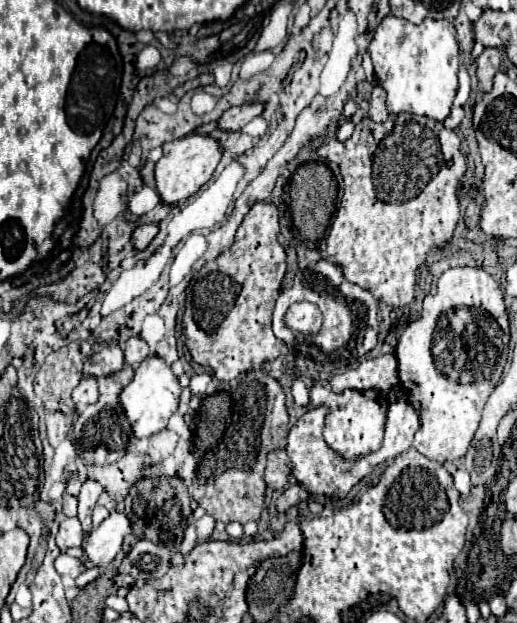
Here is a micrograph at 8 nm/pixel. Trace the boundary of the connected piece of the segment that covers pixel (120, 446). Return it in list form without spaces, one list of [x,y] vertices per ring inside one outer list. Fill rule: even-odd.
[[[123,366],[115,374],[101,376],[101,380],[99,380],[99,400],[95,404],[87,406],[75,422],[75,440],[77,442],[81,442],[87,448],[93,448],[95,444],[103,444],[105,450],[127,450],[129,448],[129,444],[133,442],[133,432],[129,430],[129,422],[125,418],[125,412],[121,410],[119,392],[131,382],[131,378],[133,378],[133,368],[131,366]]]

